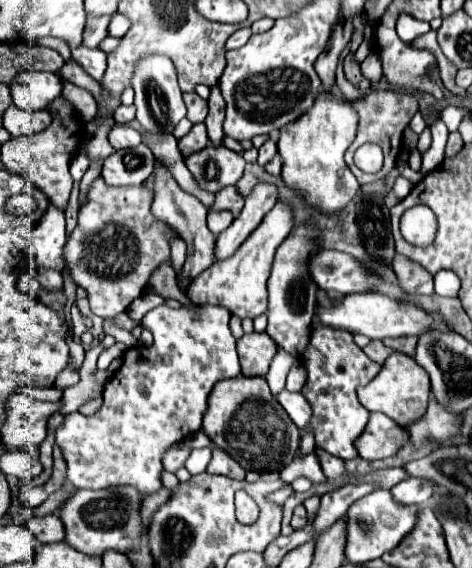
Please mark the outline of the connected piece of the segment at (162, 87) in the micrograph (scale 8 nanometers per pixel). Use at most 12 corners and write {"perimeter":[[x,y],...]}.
{"perimeter":[[168,56],[134,64],[136,120],[150,142],[172,132],[186,106]]}

